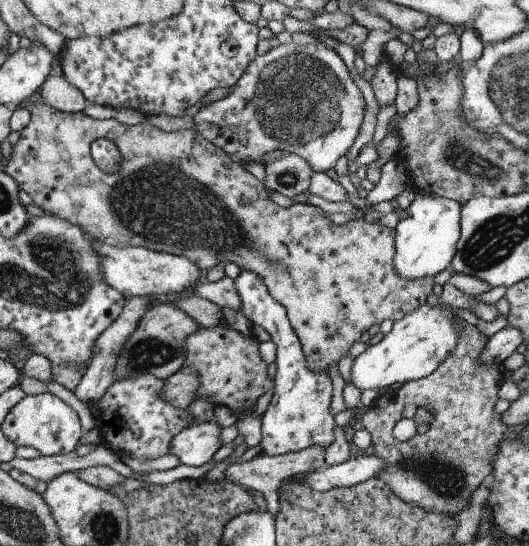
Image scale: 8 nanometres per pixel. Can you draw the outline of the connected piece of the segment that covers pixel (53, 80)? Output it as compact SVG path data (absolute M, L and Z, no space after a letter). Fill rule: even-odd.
M60 73L50 74L40 86L39 95L42 101L57 111L63 111L63 113L83 112L84 107L87 106L82 93L69 85Z

